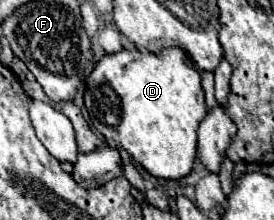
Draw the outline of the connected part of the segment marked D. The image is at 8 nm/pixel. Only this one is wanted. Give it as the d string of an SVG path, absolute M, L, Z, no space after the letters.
M170 47L162 53L134 49L104 55L86 79L84 103L94 127L106 137L106 141L124 147L128 155L150 175L160 179L182 179L192 171L196 159L196 131L208 109L204 103L200 73L188 63L182 49Z

